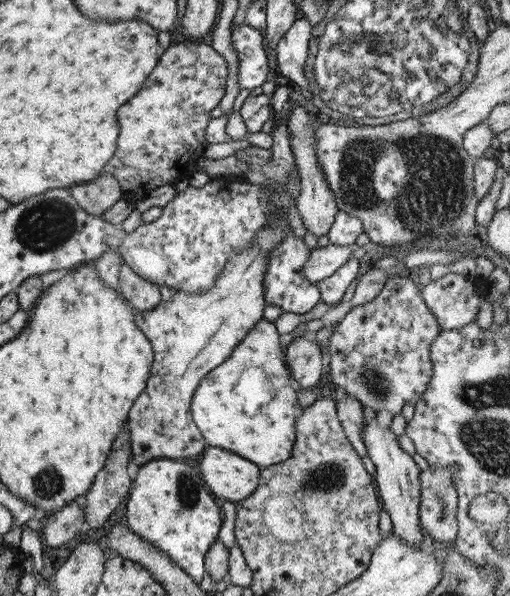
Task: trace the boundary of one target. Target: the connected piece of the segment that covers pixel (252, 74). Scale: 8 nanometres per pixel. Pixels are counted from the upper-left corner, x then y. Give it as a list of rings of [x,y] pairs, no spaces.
[[[229,25],[231,46],[238,56],[237,83],[239,88],[260,87],[271,79],[268,54],[262,34],[248,25]]]

